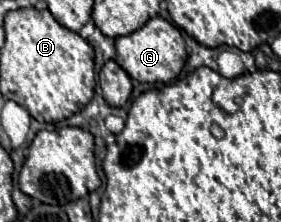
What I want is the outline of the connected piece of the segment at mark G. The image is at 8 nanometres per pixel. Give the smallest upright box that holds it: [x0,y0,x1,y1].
[114,16,186,82]

